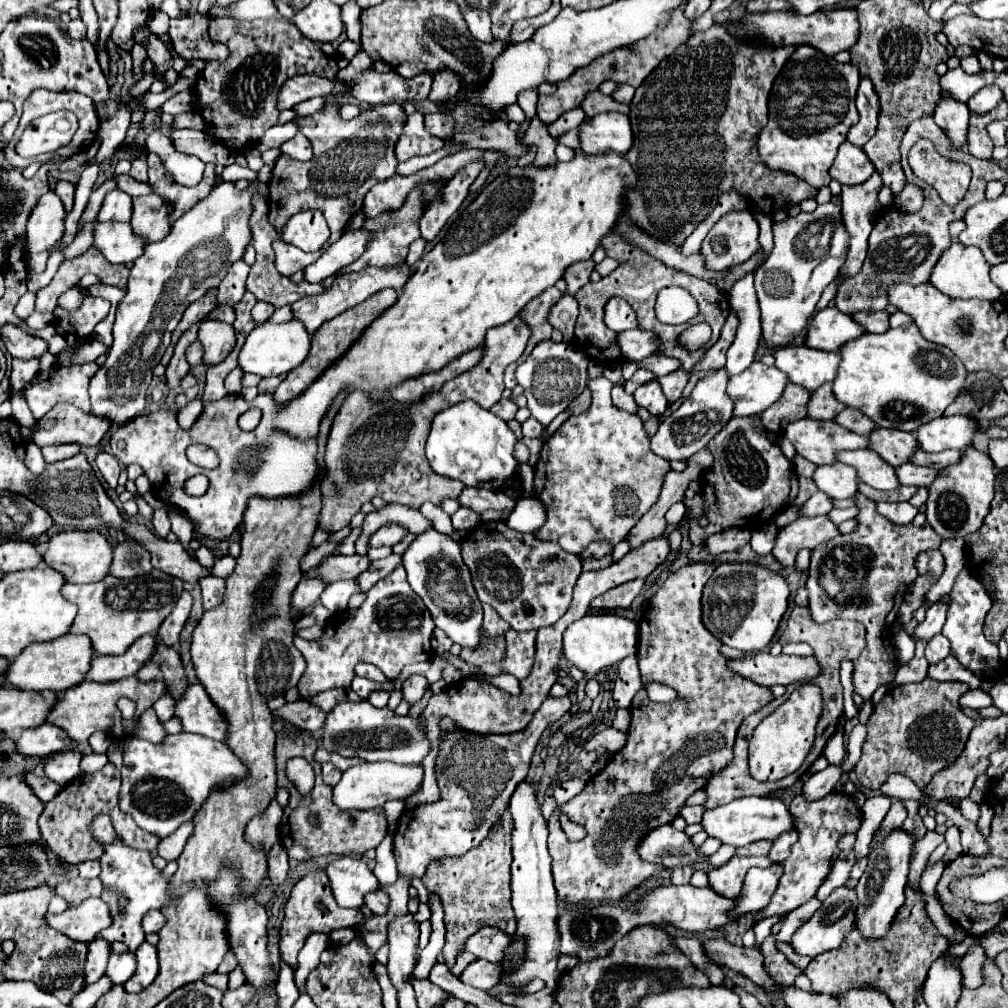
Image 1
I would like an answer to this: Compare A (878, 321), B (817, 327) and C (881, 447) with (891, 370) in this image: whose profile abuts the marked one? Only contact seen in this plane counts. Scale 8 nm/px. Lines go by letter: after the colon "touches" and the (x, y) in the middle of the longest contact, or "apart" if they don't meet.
A: touches (878, 333)
B: touches (851, 340)
C: touches (896, 428)

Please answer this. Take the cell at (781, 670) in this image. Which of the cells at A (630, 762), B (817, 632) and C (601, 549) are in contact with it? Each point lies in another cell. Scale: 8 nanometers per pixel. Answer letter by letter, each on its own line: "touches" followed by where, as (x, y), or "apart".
A: touches (745, 677)
B: touches (819, 664)
C: apart

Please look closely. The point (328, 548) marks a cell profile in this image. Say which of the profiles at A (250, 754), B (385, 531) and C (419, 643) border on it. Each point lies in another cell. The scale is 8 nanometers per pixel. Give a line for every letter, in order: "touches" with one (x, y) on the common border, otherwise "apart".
A: touches (301, 559)
B: apart
C: apart

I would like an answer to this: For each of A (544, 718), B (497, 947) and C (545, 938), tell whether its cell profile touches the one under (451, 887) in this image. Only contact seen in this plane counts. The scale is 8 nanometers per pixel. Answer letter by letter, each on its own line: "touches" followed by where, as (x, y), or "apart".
A: touches (469, 849)
B: touches (484, 926)
C: touches (510, 873)

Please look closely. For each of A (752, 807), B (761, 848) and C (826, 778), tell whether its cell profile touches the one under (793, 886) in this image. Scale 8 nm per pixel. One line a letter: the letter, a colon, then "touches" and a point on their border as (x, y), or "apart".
A: touches (793, 816)
B: apart
C: touches (810, 798)

